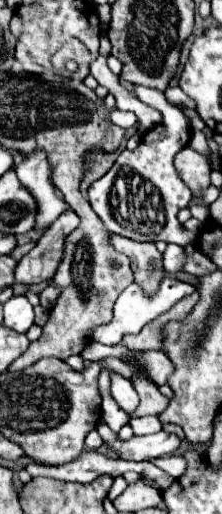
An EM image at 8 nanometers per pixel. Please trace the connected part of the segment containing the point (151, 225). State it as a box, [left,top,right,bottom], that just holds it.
[89,87,195,245]

